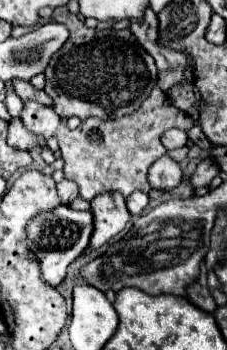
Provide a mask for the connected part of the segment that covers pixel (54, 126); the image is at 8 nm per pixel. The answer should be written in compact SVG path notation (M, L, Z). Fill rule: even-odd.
M159 87L153 89L153 95L141 105L141 109L123 119L85 119L79 127L71 130L61 125L61 119L49 107L39 103L25 103L21 119L31 133L39 133L45 139L57 138L62 158L65 159L65 177L79 185L79 197L87 201L103 191L119 191L125 197L133 191L149 193L151 185L147 181L147 171L159 157L165 155L161 135L171 127L189 131L197 125L197 121L177 109Z

